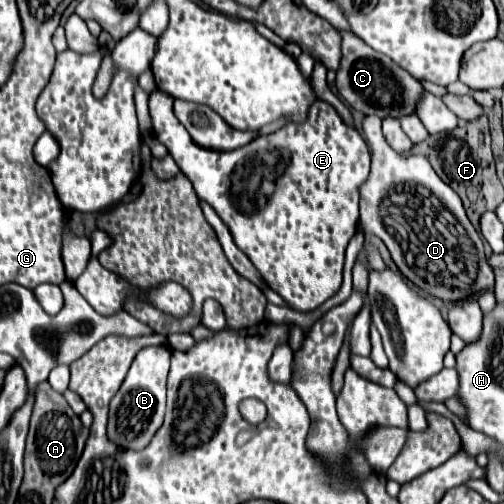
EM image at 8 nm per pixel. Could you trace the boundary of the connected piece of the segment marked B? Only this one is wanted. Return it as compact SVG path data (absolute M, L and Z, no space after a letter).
M165 346L143 348L135 356L121 388L109 402L107 436L121 450L143 450L151 442L153 434L161 428L165 416L165 382L169 372L169 356L171 352Z

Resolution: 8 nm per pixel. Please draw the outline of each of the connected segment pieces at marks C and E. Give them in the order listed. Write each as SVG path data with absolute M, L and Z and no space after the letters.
M343 32L343 60L337 72L337 90L347 100L347 104L365 116L375 114L379 118L401 118L413 114L417 100L421 98L421 84L409 76L399 64L393 64L381 52L369 48L359 36L351 32Z
M153 90L149 110L155 136L167 146L181 172L191 180L197 196L219 214L239 250L247 254L267 286L275 290L289 308L311 312L341 288L345 248L353 238L359 220L359 184L369 176L369 148L363 136L353 126L347 126L331 104L315 100L305 124L285 124L277 132L259 136L229 152L213 152L197 146L173 114L173 98L165 96L161 90Z

